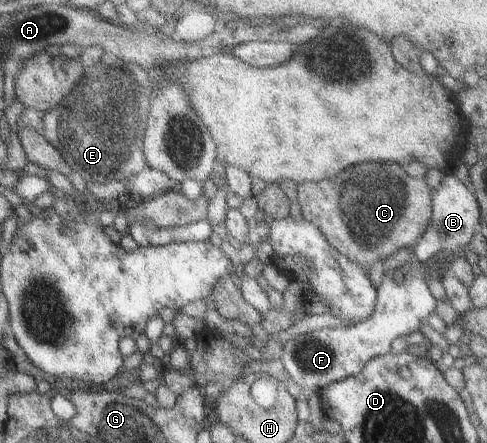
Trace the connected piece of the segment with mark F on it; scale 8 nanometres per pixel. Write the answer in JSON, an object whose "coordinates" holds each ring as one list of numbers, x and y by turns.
{"coordinates":[[410,260,404,266,388,264,382,274,380,284,376,289,376,299,374,311,368,319,358,323,352,323,346,327,321,327,320,329,310,330,310,332,301,333,295,338,281,344,280,363,288,376,289,380,300,387,303,393,318,393,322,388,329,386,335,381,356,375,364,364,374,356,390,352,390,345,394,339,408,335,419,330,422,321,426,320,428,315,435,308,435,300,430,295,423,278,423,268,419,261]]}

